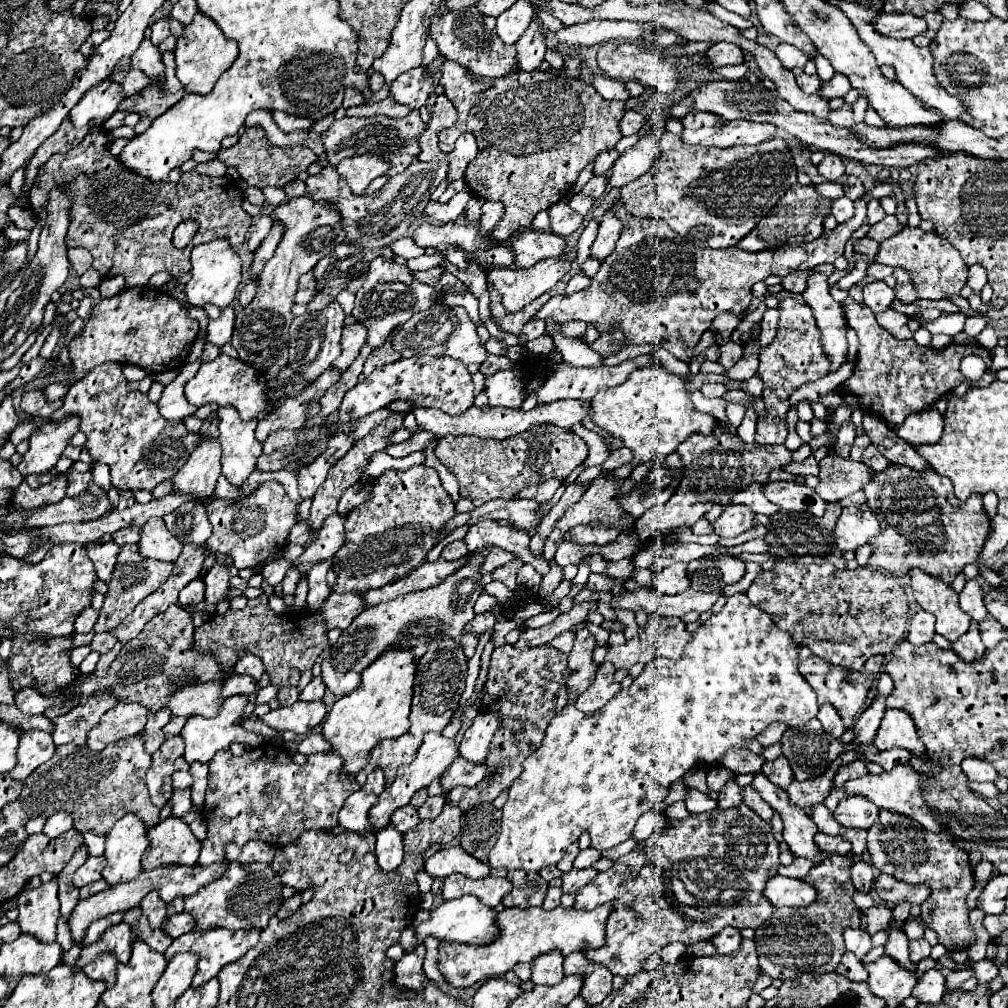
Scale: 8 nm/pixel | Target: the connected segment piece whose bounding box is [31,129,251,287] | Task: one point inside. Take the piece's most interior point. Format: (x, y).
(126, 221)

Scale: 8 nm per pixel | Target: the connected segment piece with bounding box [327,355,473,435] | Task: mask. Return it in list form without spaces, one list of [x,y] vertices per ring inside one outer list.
[[[413,355],[407,359],[399,359],[395,363],[383,365],[375,369],[371,377],[365,377],[365,381],[359,381],[353,389],[345,393],[345,399],[337,411],[339,419],[337,423],[327,425],[327,435],[333,435],[339,429],[339,425],[359,419],[395,401],[409,401],[411,407],[437,407],[447,415],[459,415],[473,405],[471,373],[467,371],[467,365],[449,357],[425,359],[425,355]]]

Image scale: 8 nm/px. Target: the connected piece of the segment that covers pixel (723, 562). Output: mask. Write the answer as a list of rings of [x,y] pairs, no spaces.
[[[731,555],[693,559],[687,567],[691,589],[697,591],[721,591],[723,587],[739,581],[743,575],[745,575],[743,561]]]

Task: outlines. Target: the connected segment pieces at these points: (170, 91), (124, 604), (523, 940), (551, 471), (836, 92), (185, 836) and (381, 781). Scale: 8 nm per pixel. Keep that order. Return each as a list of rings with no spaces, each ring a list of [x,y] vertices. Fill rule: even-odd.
[[[171,51],[163,53],[163,63],[165,63],[167,87],[161,89],[159,85],[151,83],[151,87],[147,87],[147,91],[143,91],[143,95],[139,95],[139,99],[125,99],[119,105],[121,111],[133,111],[133,113],[155,119],[161,113],[165,113],[169,107],[173,107],[185,95],[183,85],[175,79],[175,59],[173,59]]]
[[[123,545],[117,555],[117,563],[115,563],[115,569],[113,569],[111,581],[109,581],[109,591],[105,595],[105,601],[103,601],[103,607],[99,611],[99,619],[93,627],[93,631],[105,633],[105,631],[115,629],[147,595],[151,595],[165,583],[165,579],[173,573],[173,569],[175,569],[175,563],[145,559],[139,553],[137,545]]]
[[[603,903],[593,911],[579,911],[579,909],[563,909],[563,907],[555,907],[551,911],[545,911],[543,907],[509,907],[503,909],[497,915],[497,925],[501,929],[499,939],[495,939],[489,945],[471,945],[471,943],[441,943],[439,945],[439,971],[445,975],[445,979],[453,985],[453,987],[471,987],[477,981],[495,977],[495,975],[503,975],[507,971],[511,971],[511,967],[515,963],[529,963],[535,955],[543,955],[549,951],[561,951],[561,955],[569,955],[573,951],[581,951],[583,947],[587,949],[599,949],[605,943],[605,923],[607,917],[611,913],[611,905],[613,903]]]
[[[539,425],[523,435],[515,435],[503,441],[491,441],[483,437],[447,435],[439,439],[435,447],[437,459],[457,475],[459,491],[463,497],[469,497],[473,505],[481,505],[489,499],[513,499],[521,489],[535,485],[541,479],[563,479],[569,477],[571,471],[581,465],[589,449],[585,441],[567,429],[559,429],[553,425]]]
[[[833,75],[833,79],[829,83],[825,83],[821,89],[819,89],[819,95],[831,99],[831,97],[845,97],[847,91],[851,89],[851,83],[845,75]]]
[[[167,817],[147,831],[149,847],[141,859],[143,869],[161,865],[195,865],[201,843],[179,817]]]
[[[377,767],[373,773],[369,773],[365,785],[361,785],[361,789],[355,791],[351,797],[347,797],[347,801],[343,803],[339,811],[339,825],[355,833],[371,831],[367,811],[369,807],[375,805],[383,789],[385,789],[385,775],[383,769]]]

